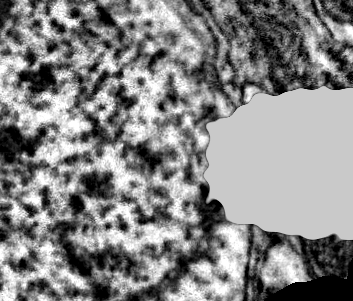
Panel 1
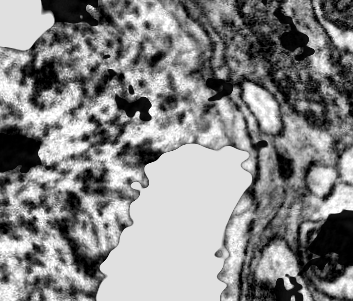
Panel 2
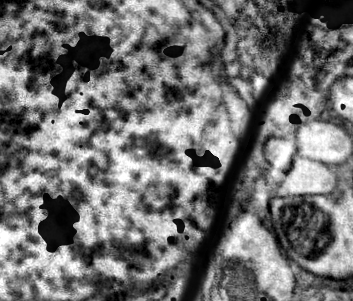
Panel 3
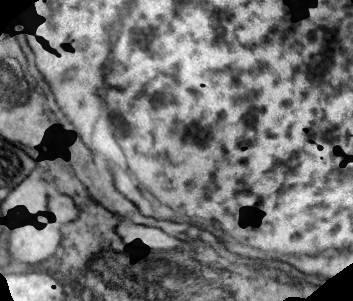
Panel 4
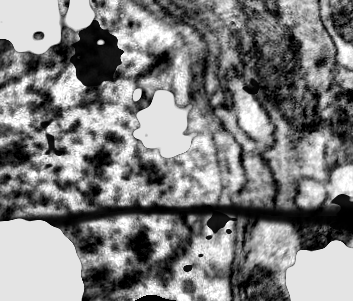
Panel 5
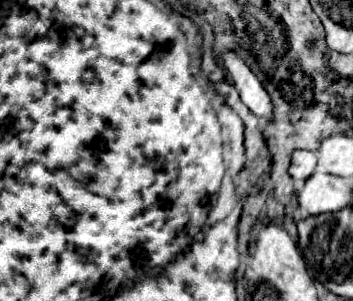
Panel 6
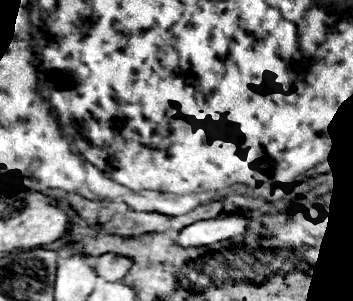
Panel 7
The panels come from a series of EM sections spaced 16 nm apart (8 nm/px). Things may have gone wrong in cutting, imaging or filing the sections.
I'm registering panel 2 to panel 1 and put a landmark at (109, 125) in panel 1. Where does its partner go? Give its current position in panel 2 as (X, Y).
(111, 126)

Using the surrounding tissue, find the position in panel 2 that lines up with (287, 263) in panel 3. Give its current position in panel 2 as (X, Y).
(307, 284)

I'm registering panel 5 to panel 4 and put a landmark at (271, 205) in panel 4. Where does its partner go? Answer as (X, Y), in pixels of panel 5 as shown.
(132, 68)

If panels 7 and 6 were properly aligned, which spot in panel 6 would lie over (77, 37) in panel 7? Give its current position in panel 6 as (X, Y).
(96, 255)

